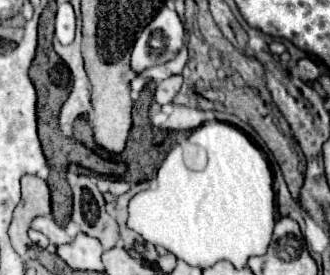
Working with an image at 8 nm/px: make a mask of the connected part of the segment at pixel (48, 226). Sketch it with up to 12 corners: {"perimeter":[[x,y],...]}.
{"perimeter":[[51,217],[33,219],[31,227],[51,243],[69,243],[69,235]]}

